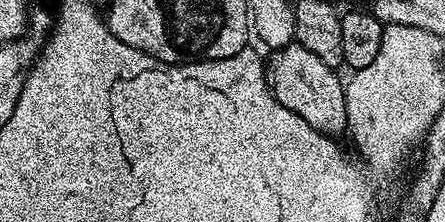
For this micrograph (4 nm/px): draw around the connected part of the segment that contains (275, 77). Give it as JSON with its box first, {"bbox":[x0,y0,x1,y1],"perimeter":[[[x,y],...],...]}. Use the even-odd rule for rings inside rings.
{"bbox":[268,41,348,137],"perimeter":[[[295,41],[273,50],[268,56],[268,87],[275,99],[283,107],[290,109],[290,113],[298,113],[298,117],[302,117],[302,121],[306,121],[306,125],[310,125],[315,131],[321,131],[329,137],[340,137],[340,134],[343,136],[348,129],[346,97],[344,83],[336,76],[334,68],[326,65],[326,61],[314,57],[310,49]]]}

